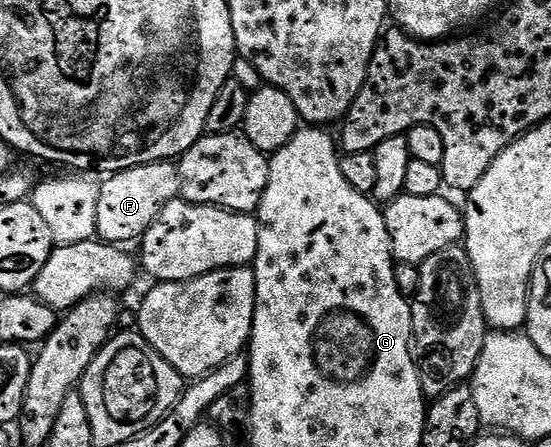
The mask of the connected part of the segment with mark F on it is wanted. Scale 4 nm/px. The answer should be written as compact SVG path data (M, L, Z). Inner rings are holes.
M172 160L151 162L105 177L99 187L96 238L109 244L135 243L158 220L162 208L180 198L180 168Z

